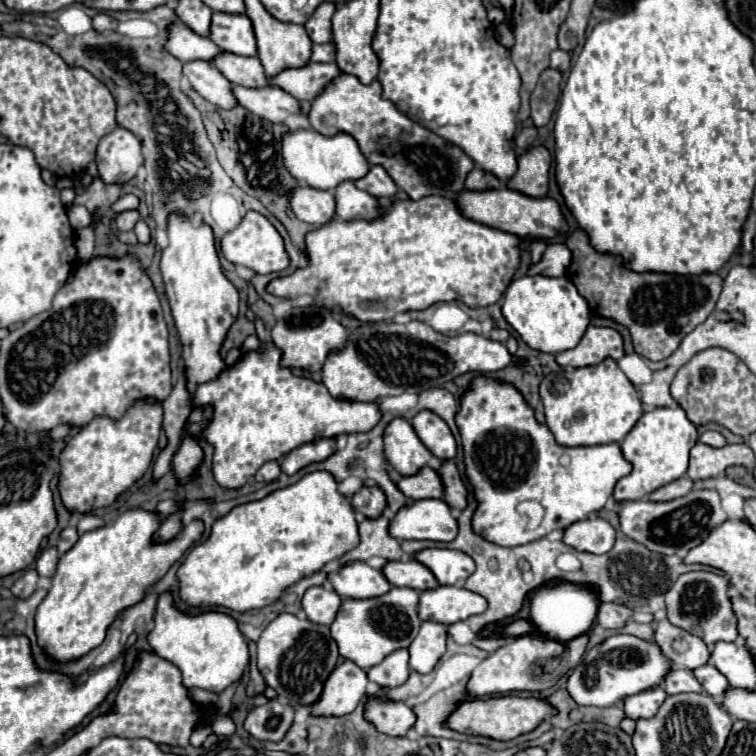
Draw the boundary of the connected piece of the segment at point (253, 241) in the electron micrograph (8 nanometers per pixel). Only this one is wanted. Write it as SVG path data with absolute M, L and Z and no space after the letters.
M249 210L245 214L245 218L239 222L239 226L235 230L227 232L221 238L221 252L229 262L251 268L257 274L281 272L289 264L289 258L287 258L285 246L283 246L283 238L279 236L279 232L273 228L273 224L263 214L253 212L253 210Z

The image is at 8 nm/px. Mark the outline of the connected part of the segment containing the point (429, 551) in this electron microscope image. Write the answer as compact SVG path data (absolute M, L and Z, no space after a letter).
M425 548L415 554L415 560L425 564L439 584L461 584L475 572L475 562L461 550L449 548Z

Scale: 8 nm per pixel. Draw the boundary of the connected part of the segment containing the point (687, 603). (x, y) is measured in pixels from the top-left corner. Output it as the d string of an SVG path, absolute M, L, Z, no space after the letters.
M687 572L677 578L677 582L667 590L667 618L671 624L699 636L707 646L715 642L733 642L737 638L737 620L733 618L729 598L725 594L729 580L713 572Z

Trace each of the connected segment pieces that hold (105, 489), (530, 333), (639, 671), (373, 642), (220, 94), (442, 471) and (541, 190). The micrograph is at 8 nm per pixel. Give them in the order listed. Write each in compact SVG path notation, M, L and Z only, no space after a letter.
M145 398L131 406L121 420L93 418L75 436L71 436L59 454L59 494L65 508L87 514L97 508L111 506L125 494L149 468L153 450L157 448L161 432L163 410L157 400Z
M521 276L513 280L503 296L501 312L527 346L549 354L559 354L575 348L591 322L591 310L585 298L579 296L573 282L569 282L565 276Z
M617 634L585 652L585 656L575 666L575 670L567 680L567 690L579 706L605 708L613 706L617 700L623 700L625 696L661 684L665 670L669 670L669 666L671 662L663 656L663 652L655 644L649 644L635 636Z
M393 586L387 594L367 600L345 598L331 624L331 636L339 646L339 654L363 670L379 664L387 654L399 648L407 648L419 632L421 620L417 616L419 592L413 588Z
M191 60L183 64L183 74L185 78L191 82L191 86L195 88L195 92L199 96L203 96L205 100L213 102L215 106L235 106L235 98L233 94L229 94L231 90L231 82L223 78L223 74L213 68L209 62L205 60Z
M445 460L441 462L441 466L437 468L437 474L443 482L443 500L449 504L449 506L455 506L459 510L465 508L467 504L467 488L465 488L465 482L461 480L459 476L459 470L455 466L453 460Z
M533 146L525 150L517 158L517 162L519 162L519 168L515 176L507 180L507 188L533 198L543 198L547 194L549 166L551 166L551 154L547 152L547 148Z

